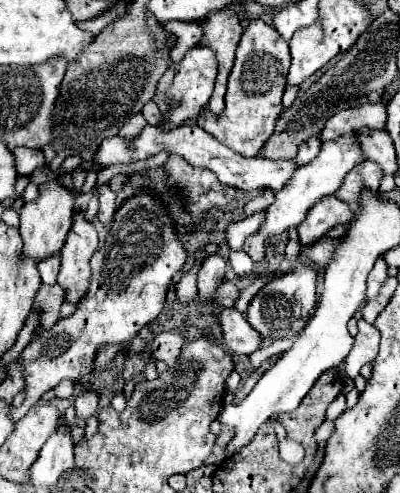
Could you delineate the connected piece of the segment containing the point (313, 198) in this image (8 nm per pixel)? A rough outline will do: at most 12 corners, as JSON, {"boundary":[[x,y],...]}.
{"boundary":[[353,133],[323,143],[301,165],[245,239],[265,259],[271,235],[299,227],[317,201],[333,195],[361,163]]}

